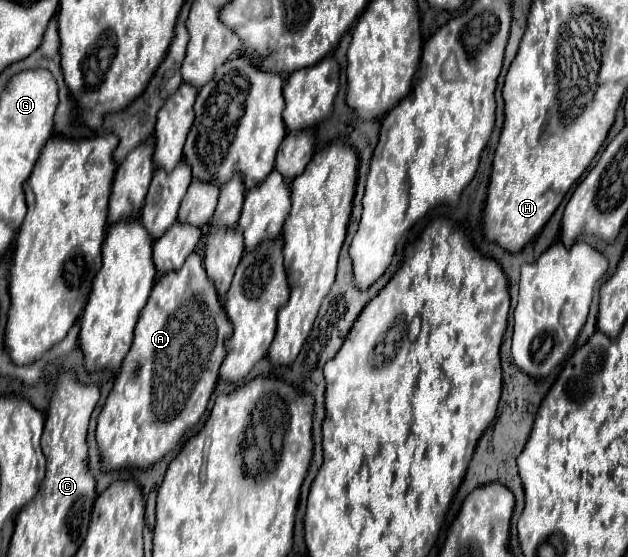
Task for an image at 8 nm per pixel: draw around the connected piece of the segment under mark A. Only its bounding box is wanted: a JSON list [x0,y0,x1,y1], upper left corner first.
[97,253,231,471]

